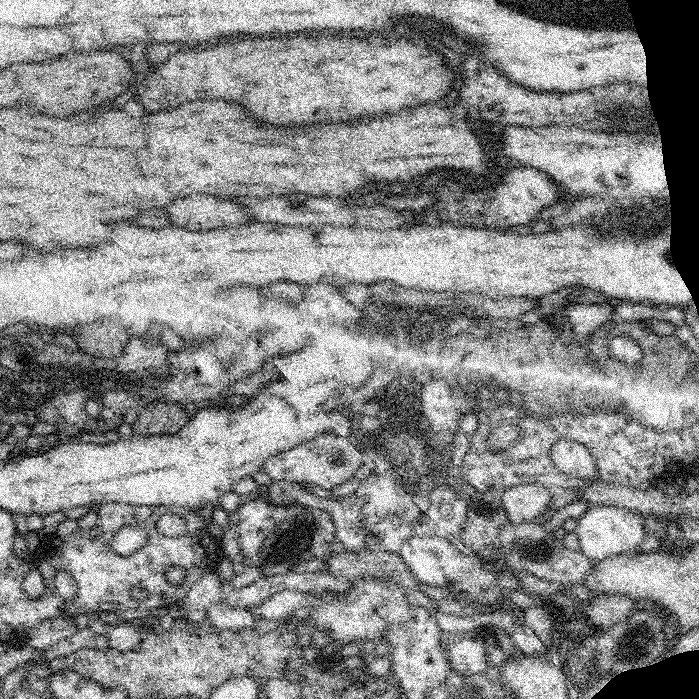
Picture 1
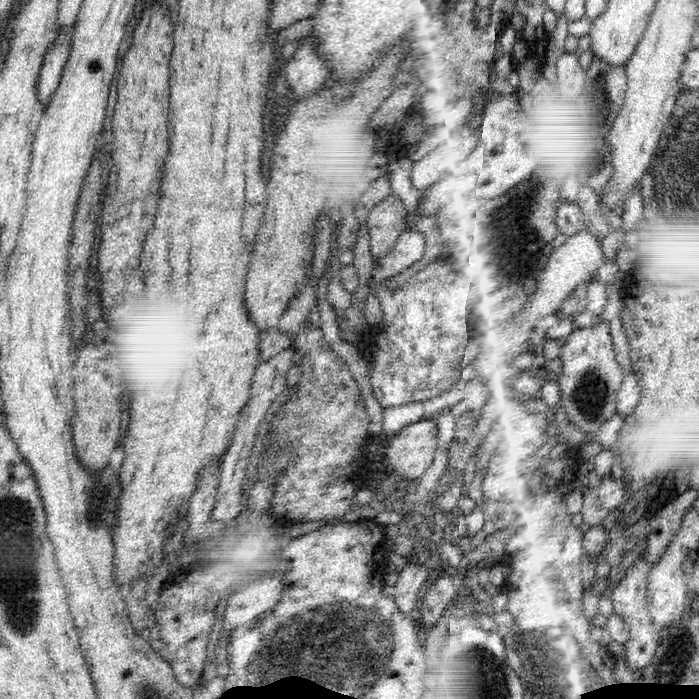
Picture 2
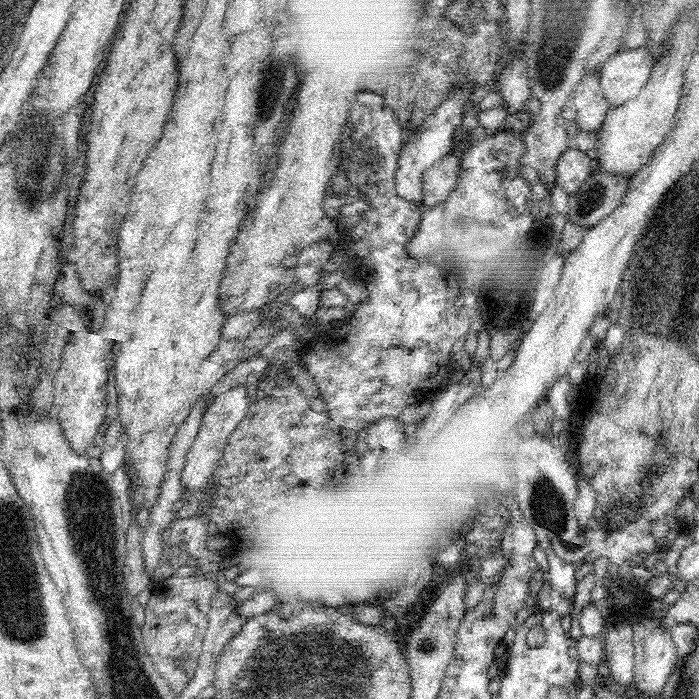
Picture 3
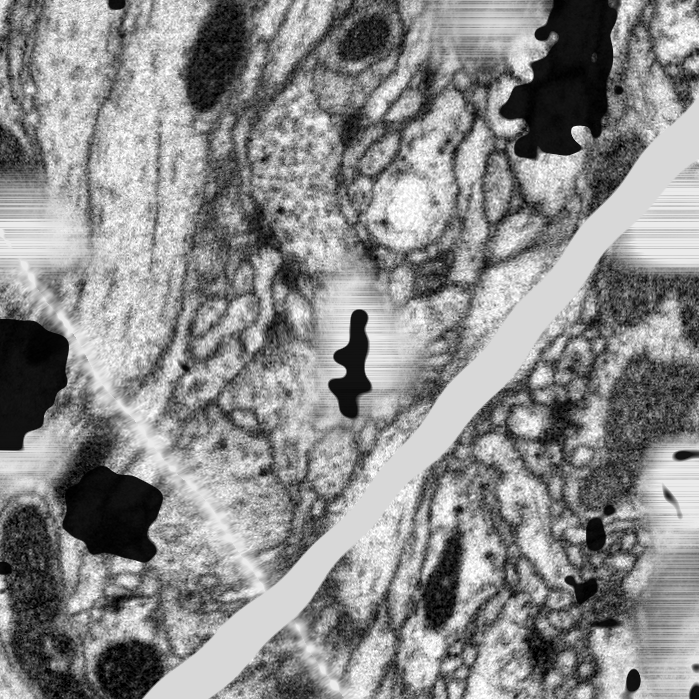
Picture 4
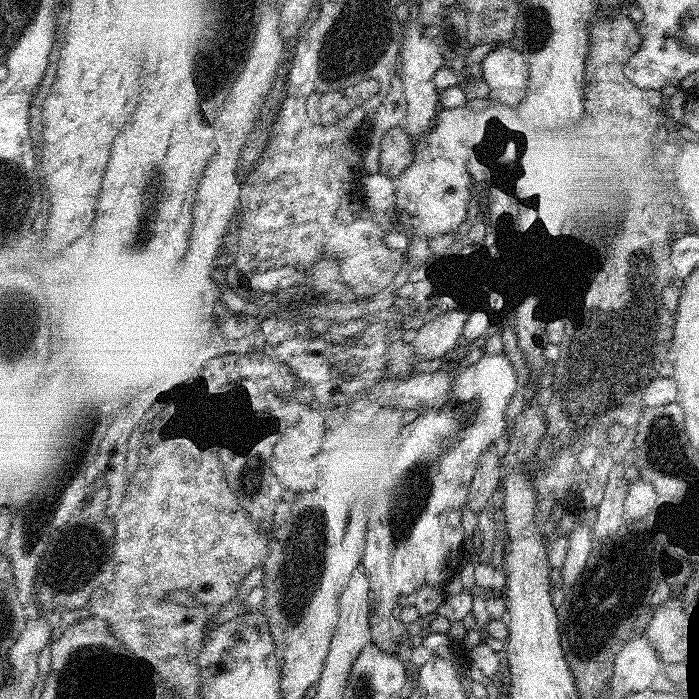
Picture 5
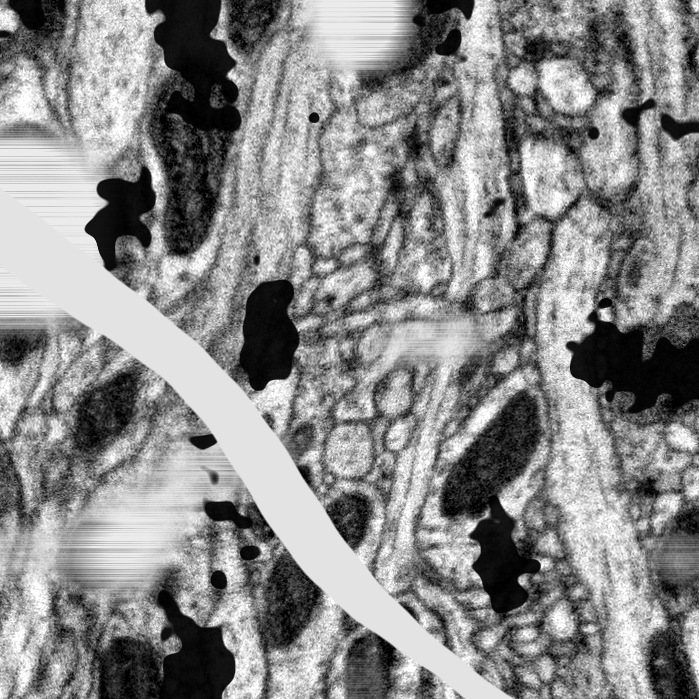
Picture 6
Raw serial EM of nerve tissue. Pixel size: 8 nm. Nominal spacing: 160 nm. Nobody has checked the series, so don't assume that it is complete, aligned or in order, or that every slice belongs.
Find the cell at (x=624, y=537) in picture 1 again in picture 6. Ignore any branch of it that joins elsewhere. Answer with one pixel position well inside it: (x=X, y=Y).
(x=565, y=82)

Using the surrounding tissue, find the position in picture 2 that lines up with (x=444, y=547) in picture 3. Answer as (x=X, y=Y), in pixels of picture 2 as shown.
(x=450, y=514)

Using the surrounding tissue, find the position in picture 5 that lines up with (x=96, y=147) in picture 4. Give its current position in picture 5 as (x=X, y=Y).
(x=97, y=180)

